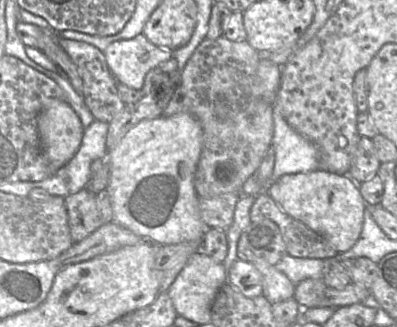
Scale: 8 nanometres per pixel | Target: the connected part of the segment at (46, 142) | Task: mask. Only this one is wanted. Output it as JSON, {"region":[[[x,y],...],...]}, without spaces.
{"region":[[[50,101],[38,115],[37,128],[42,151],[53,171],[74,157],[85,130],[76,112],[65,101]]]}

